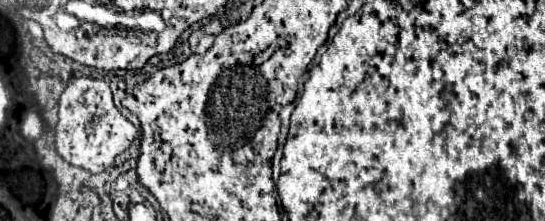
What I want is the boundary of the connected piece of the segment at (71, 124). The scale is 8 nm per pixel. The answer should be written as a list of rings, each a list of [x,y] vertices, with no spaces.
[[[81,76],[67,84],[59,98],[59,122],[55,130],[55,148],[63,160],[91,174],[101,174],[129,148],[135,136],[137,128],[115,108],[111,88],[103,80]]]

